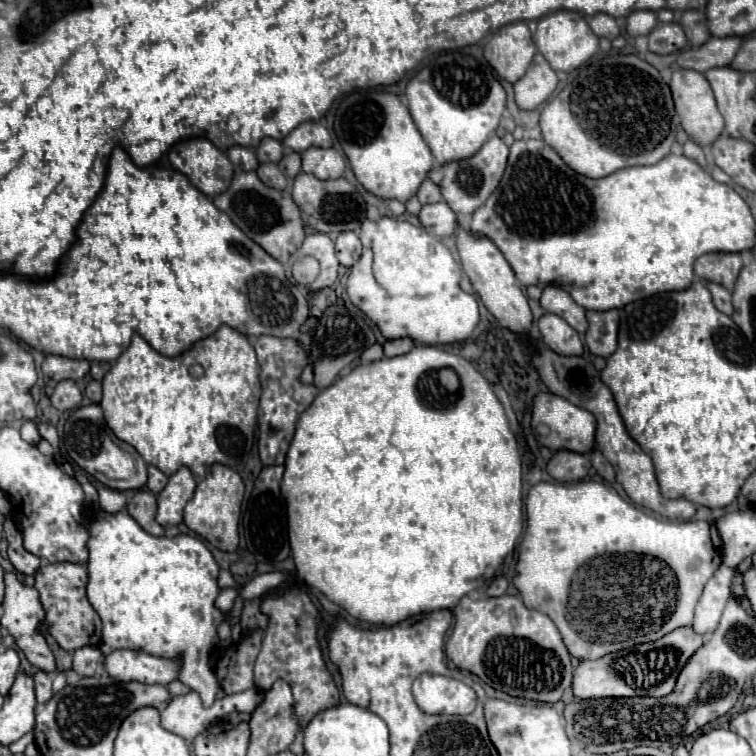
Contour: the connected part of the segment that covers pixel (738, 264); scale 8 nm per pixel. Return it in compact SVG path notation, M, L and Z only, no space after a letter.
M712 252L694 262L694 272L702 280L710 280L732 290L742 266L744 262L740 252Z

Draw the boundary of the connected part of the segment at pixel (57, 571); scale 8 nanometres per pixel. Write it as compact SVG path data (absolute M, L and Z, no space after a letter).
M72 562L44 564L36 572L34 588L40 592L40 600L46 610L46 626L50 634L56 638L56 642L60 644L60 648L68 652L90 644L90 628L92 628L92 644L98 646L102 640L100 616L96 614L96 610L86 598L86 582L88 582L86 568Z

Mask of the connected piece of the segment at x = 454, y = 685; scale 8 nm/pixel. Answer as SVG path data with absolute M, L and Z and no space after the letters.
M438 674L418 676L412 692L428 714L470 714L476 706L476 692L470 686Z

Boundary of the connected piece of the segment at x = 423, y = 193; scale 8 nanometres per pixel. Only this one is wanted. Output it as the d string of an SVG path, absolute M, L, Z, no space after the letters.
M424 180L418 188L418 200L420 204L434 204L434 202L440 202L442 200L442 194L440 194L440 188L432 182L432 180Z

